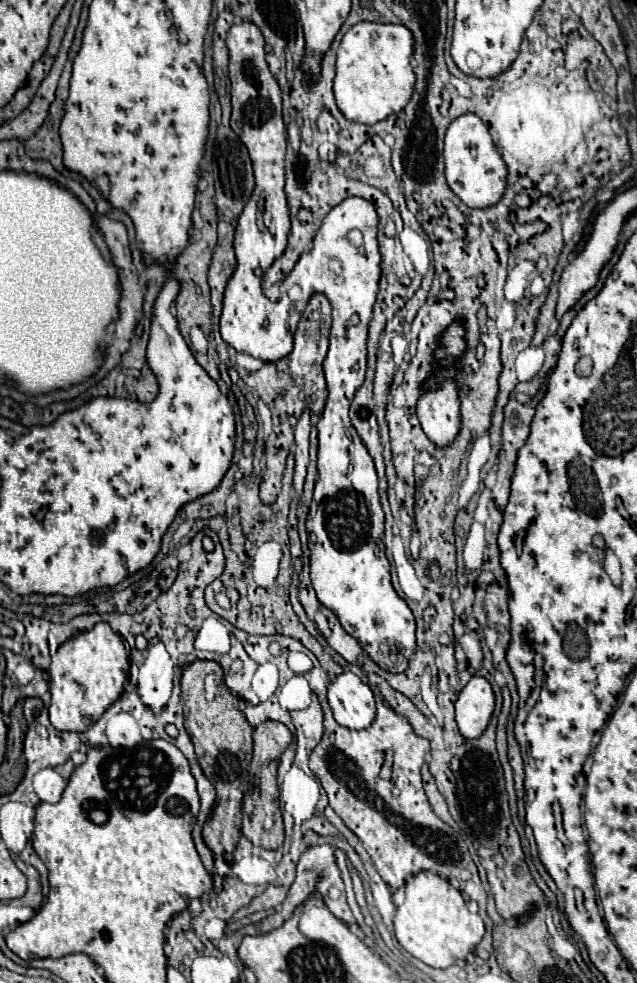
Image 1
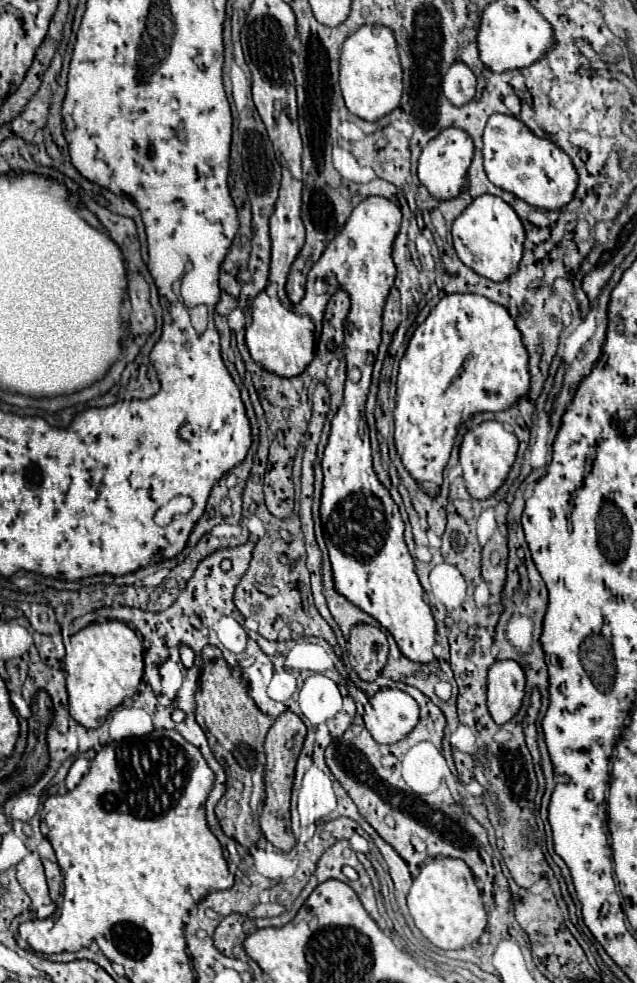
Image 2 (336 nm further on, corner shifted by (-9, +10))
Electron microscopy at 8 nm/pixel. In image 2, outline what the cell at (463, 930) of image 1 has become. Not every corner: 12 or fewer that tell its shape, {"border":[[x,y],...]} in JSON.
{"border":[[464,860],[422,866],[408,908],[428,942],[478,942],[486,910]]}

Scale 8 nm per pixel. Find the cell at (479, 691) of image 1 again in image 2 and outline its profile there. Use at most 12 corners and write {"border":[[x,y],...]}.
{"border":[[514,660],[488,670],[488,710],[506,724],[522,706],[524,670]]}

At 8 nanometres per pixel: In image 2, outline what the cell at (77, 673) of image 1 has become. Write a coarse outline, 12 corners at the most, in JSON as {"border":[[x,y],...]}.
{"border":[[118,620],[70,638],[70,716],[98,728],[144,674],[142,640]]}

